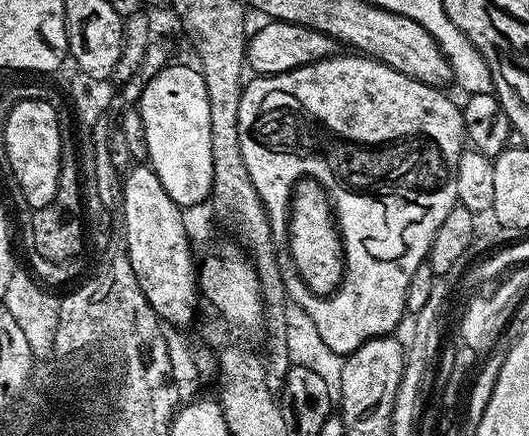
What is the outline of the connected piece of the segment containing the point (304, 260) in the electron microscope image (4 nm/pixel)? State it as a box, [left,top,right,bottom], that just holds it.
[287,179,344,297]

